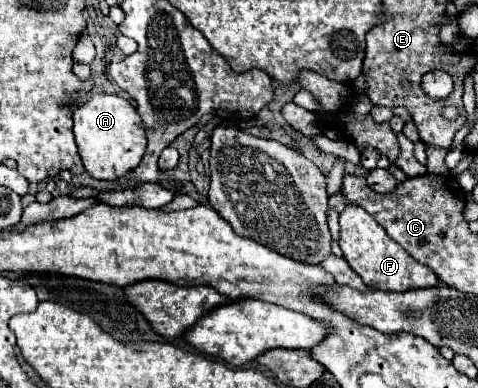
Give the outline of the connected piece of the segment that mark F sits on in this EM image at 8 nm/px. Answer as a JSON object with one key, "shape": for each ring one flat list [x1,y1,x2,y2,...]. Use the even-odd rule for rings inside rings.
{"shape":[[348,204,340,212,340,240,338,240,344,260,350,268,364,280,370,288,380,288,386,292,406,292,416,288,432,288,438,284,436,274,424,264,416,262,396,240,392,240,386,230,358,204]]}

